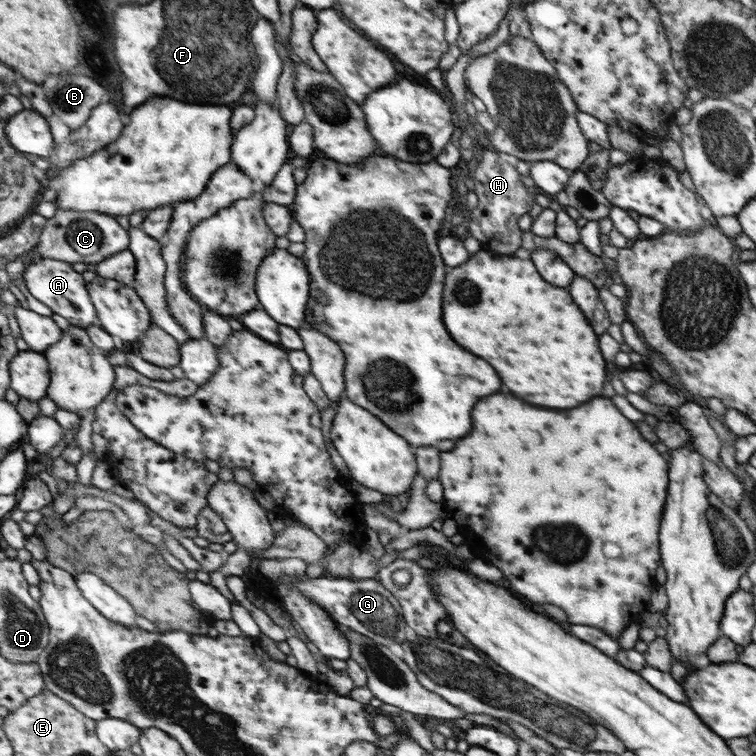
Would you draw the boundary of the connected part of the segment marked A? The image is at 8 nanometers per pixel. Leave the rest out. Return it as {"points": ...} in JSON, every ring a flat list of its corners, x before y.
{"points":[[47,258,38,259,27,268,24,280,34,298,51,308,53,313,63,316,71,325,85,330,89,326,100,326,101,319,93,304,88,283,83,273,76,272,69,262]]}

